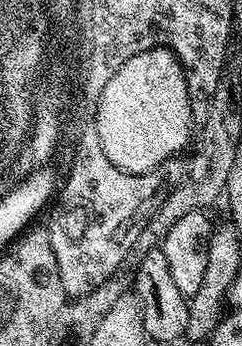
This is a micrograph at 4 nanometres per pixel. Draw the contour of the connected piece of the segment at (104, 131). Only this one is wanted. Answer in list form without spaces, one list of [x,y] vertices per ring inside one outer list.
[[[166,47],[144,51],[124,62],[104,87],[98,106],[98,114],[94,117],[98,142],[104,148],[108,160],[129,174],[153,173],[185,145],[187,147],[194,132],[194,124],[192,128],[194,104],[187,90],[183,66],[177,56]]]

